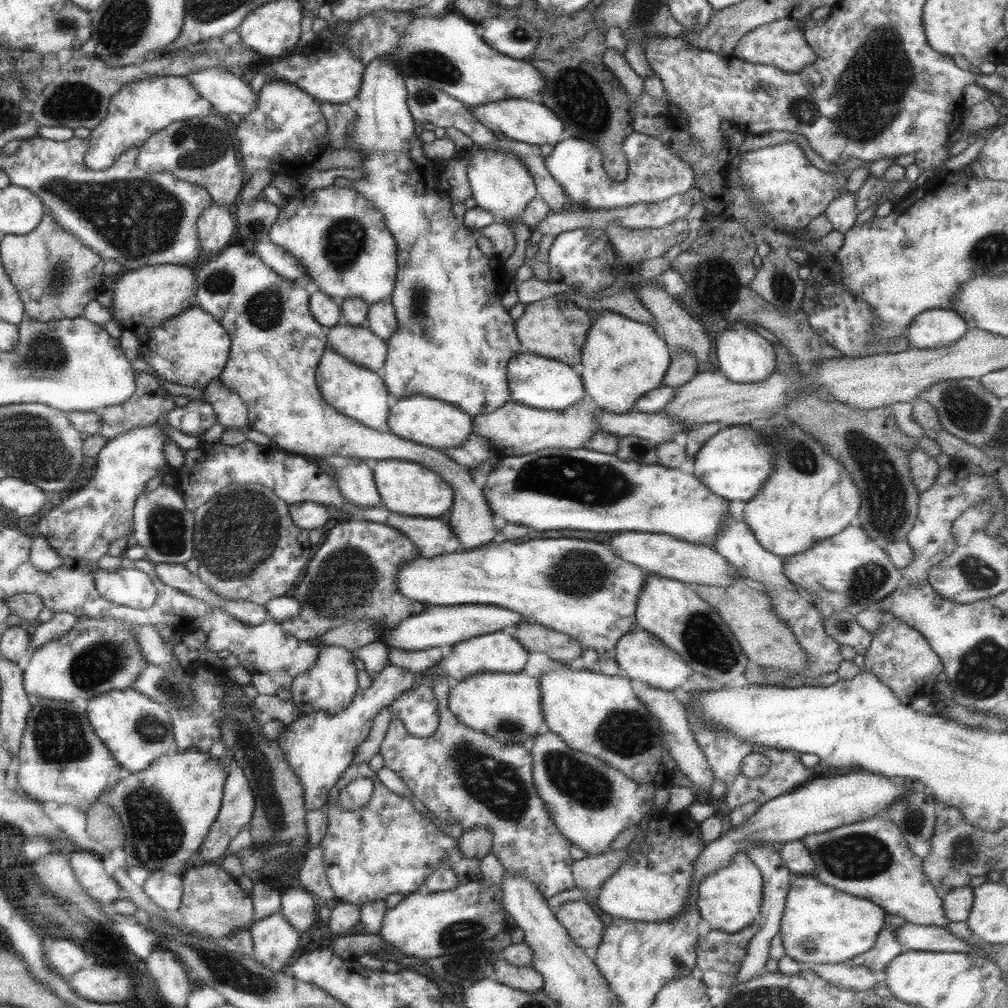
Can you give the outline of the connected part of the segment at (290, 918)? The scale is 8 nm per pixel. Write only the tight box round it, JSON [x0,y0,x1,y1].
[281,885,318,933]

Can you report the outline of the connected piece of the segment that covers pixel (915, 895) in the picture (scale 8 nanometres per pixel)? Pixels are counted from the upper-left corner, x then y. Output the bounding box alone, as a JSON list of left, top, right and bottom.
[802,811,950,928]

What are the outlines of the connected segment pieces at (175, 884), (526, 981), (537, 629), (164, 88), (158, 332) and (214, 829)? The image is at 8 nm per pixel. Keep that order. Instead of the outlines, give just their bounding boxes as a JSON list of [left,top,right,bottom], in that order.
[[144,870,183,911],[494,960,543,994],[502,622,584,664],[85,76,212,171],[139,306,229,389],[189,767,254,865]]

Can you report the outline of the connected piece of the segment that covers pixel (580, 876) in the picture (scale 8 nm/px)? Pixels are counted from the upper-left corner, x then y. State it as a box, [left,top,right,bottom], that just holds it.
[571,826,642,903]

